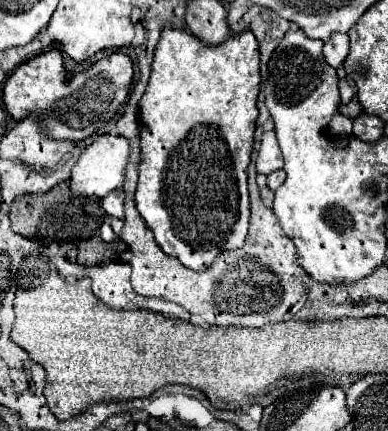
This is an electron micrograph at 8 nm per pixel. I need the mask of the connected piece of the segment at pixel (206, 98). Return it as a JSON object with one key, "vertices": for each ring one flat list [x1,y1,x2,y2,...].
{"vertices":[[165,28,161,32,161,40,155,50,153,58,153,72,149,86,139,102,141,106,141,122,143,122,143,132,141,132,141,164,139,164,139,182,137,182,137,192,135,192,135,204,139,214,143,216,147,228,153,232,155,242,161,246,161,250,169,256,175,256,181,260,183,266,203,272,215,256,241,248,247,236,247,226,249,226,249,192,247,192,247,166,249,166,249,156,253,150,253,134,255,134,255,120,257,120,257,96,259,96,259,84,261,84,261,74,259,74,259,44,253,32,243,32,243,34,231,34,225,44,219,46,205,46,199,38,189,34,187,30,175,30,175,28]]}

